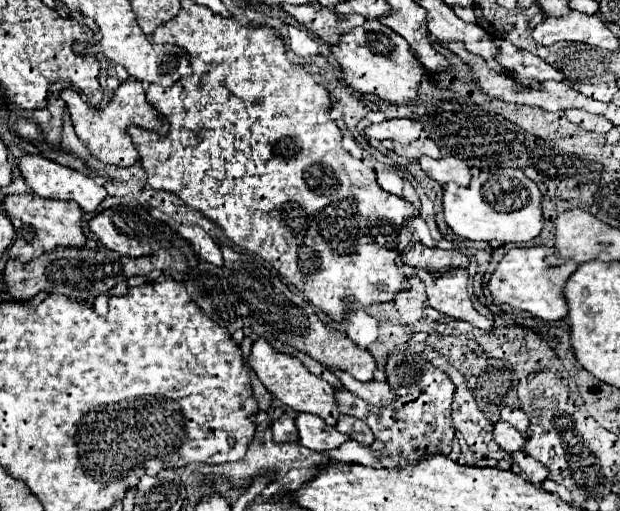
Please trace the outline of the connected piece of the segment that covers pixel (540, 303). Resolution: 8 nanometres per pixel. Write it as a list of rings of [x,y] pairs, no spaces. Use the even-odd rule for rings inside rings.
[[[514,247],[510,249],[502,261],[498,263],[496,271],[490,277],[490,291],[496,303],[508,303],[514,309],[528,311],[530,315],[544,319],[544,321],[558,321],[568,315],[568,305],[564,299],[564,285],[568,277],[576,271],[576,261],[566,261],[564,265],[552,267],[546,263],[546,257],[552,255],[554,249],[548,247]]]

